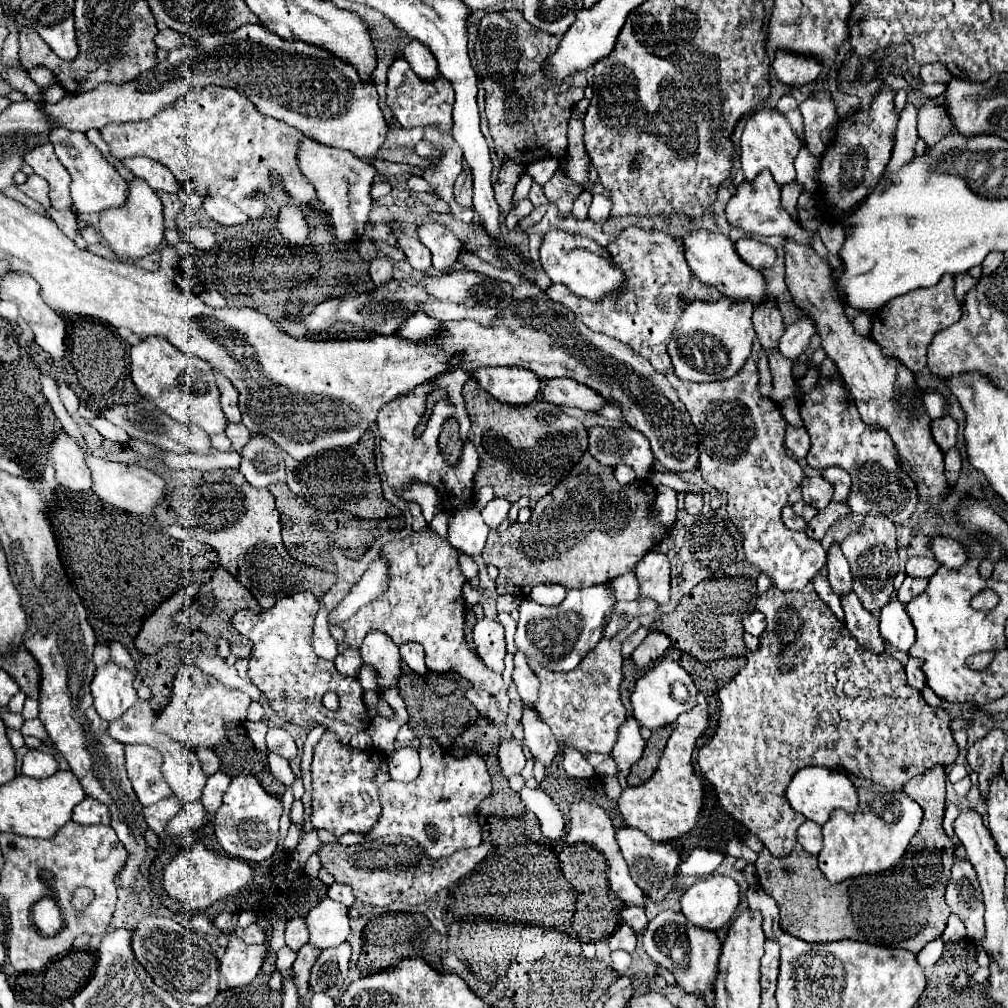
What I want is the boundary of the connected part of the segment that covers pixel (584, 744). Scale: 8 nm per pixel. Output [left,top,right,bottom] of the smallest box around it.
[529,619,641,757]

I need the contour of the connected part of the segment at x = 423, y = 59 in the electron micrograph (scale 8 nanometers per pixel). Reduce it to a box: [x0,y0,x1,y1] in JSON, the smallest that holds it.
[403,41,437,81]

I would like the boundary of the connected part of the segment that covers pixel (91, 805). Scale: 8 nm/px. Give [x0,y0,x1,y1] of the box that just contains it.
[73,797,111,825]

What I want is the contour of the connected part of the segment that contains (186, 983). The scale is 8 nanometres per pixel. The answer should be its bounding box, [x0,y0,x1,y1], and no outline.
[133,915,219,1007]

